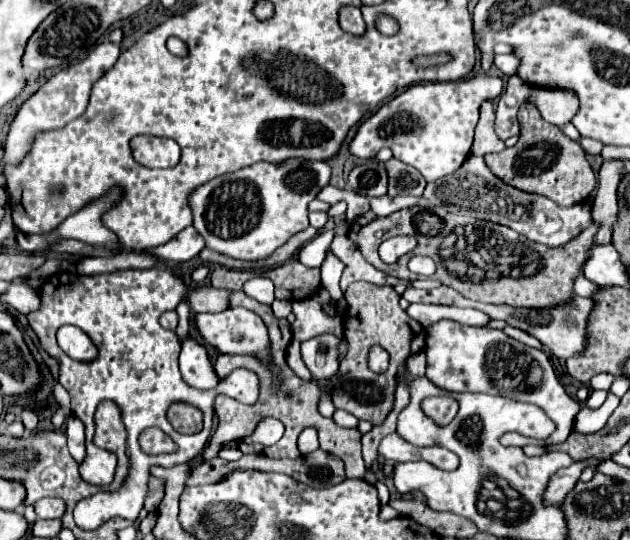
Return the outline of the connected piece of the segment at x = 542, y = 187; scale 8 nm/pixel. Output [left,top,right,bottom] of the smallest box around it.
[484,105,596,207]

